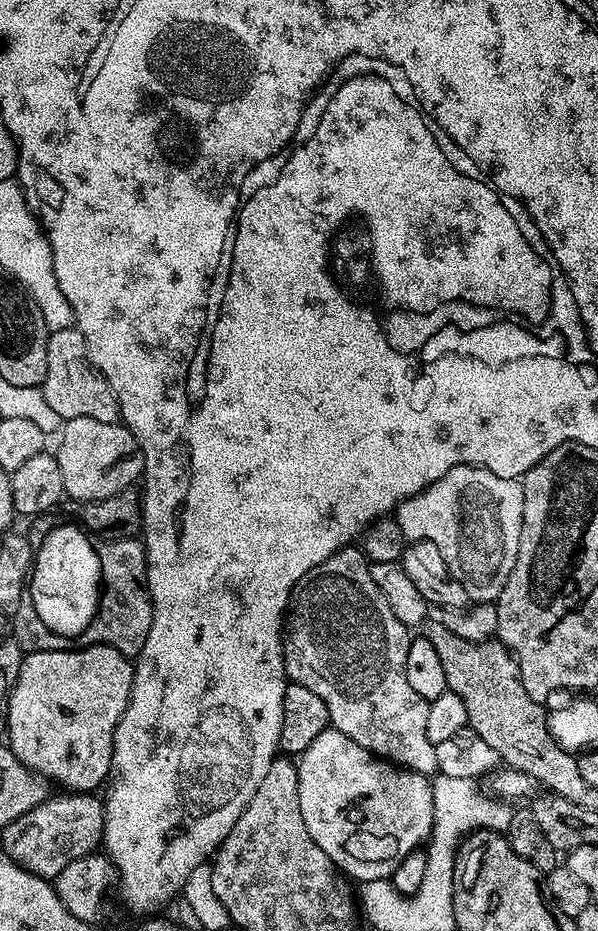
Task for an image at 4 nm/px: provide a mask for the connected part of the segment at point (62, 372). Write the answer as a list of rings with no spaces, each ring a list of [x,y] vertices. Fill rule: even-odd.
[[[76,327],[58,330],[51,333],[48,338],[46,350],[46,378],[42,385],[46,402],[50,402],[54,414],[58,414],[61,421],[74,418],[94,418],[97,422],[117,423],[120,420],[120,407],[111,386],[106,382],[102,373],[92,365],[87,352],[84,351],[84,339]]]

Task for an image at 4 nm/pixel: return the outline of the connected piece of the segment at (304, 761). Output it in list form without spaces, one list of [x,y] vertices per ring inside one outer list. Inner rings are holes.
[[[329,726],[322,730],[306,750],[299,753],[296,773],[298,806],[302,806],[302,822],[306,822],[310,838],[314,838],[337,869],[353,881],[386,879],[420,843],[421,847],[432,835],[432,780],[391,760],[383,760],[358,746],[354,738],[346,738],[346,734],[336,728]]]

